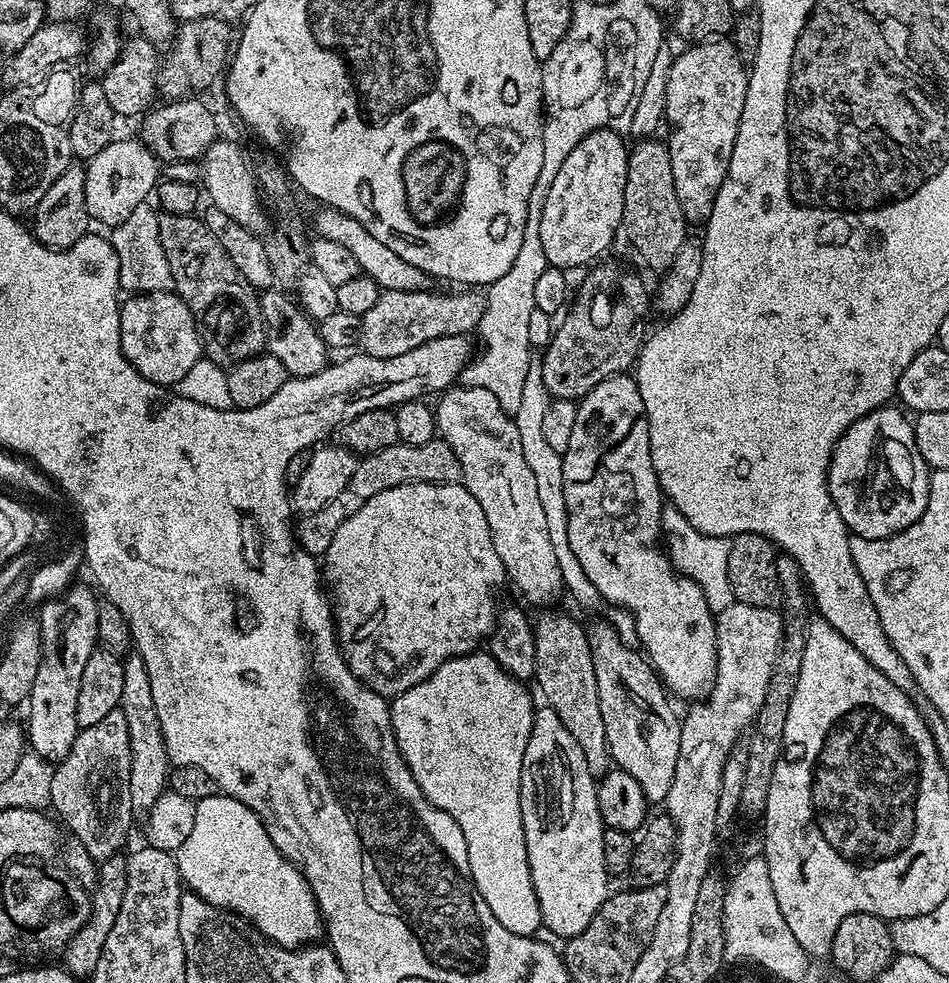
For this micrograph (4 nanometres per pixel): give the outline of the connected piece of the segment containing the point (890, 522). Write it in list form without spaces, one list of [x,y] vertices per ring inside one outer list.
[[[892,407],[858,418],[836,442],[828,467],[830,498],[842,514],[842,522],[852,536],[867,540],[881,540],[906,530],[922,518],[928,505],[930,469],[916,455],[913,421],[899,407]]]

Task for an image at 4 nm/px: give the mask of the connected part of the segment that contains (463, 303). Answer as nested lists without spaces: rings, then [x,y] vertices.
[[[410,290],[381,291],[378,302],[360,317],[358,348],[365,356],[374,358],[398,358],[414,346],[434,342],[434,338],[465,336],[479,329],[484,313],[485,297],[476,290],[452,290],[456,292],[411,292]]]

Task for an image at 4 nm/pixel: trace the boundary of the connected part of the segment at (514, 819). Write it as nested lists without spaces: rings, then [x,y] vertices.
[[[487,650],[468,652],[465,656],[455,656],[442,662],[442,666],[438,666],[438,670],[434,670],[434,674],[430,674],[430,678],[418,682],[418,686],[410,686],[410,690],[406,690],[402,694],[391,697],[390,718],[392,719],[394,738],[398,742],[398,750],[406,762],[406,766],[410,766],[410,774],[414,774],[414,782],[418,782],[422,794],[426,794],[426,798],[433,806],[450,814],[450,818],[454,818],[454,822],[458,822],[458,826],[466,838],[466,850],[470,862],[468,875],[472,877],[478,894],[482,894],[486,906],[490,906],[490,914],[494,914],[494,918],[498,918],[498,922],[502,922],[502,926],[506,926],[506,930],[510,930],[510,934],[535,937],[539,933],[536,931],[541,931],[542,928],[540,907],[538,906],[538,894],[534,894],[534,882],[530,878],[530,866],[526,858],[526,834],[522,830],[522,806],[520,805],[522,762],[526,754],[526,742],[530,742],[534,715],[532,696],[528,693],[528,687],[527,683],[514,679],[510,673],[502,670],[502,666],[498,666],[498,662],[493,658],[491,652]]]

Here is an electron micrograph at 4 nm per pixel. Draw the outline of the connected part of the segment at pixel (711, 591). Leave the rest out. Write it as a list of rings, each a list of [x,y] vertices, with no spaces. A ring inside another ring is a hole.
[[[665,503],[660,515],[660,531],[672,567],[679,575],[688,577],[699,586],[702,594],[706,594],[706,602],[714,614],[719,612],[723,605],[733,603],[730,574],[728,573],[728,559],[732,545],[729,537],[707,536],[694,530],[694,526],[690,526],[690,522],[686,522],[682,510],[678,510],[670,503]]]

